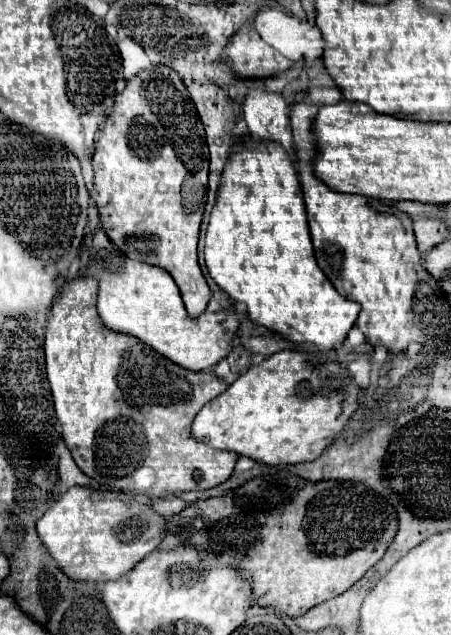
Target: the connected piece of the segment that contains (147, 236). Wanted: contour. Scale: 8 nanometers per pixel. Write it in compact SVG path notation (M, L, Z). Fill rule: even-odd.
M163 65L145 69L127 81L125 91L115 97L115 109L107 117L105 127L95 141L93 169L95 189L99 193L97 207L109 239L129 259L145 261L149 265L159 265L161 269L165 269L177 283L187 313L193 319L199 317L211 299L209 285L197 263L197 239L207 195L209 149L199 115L189 99L181 77L173 69Z

